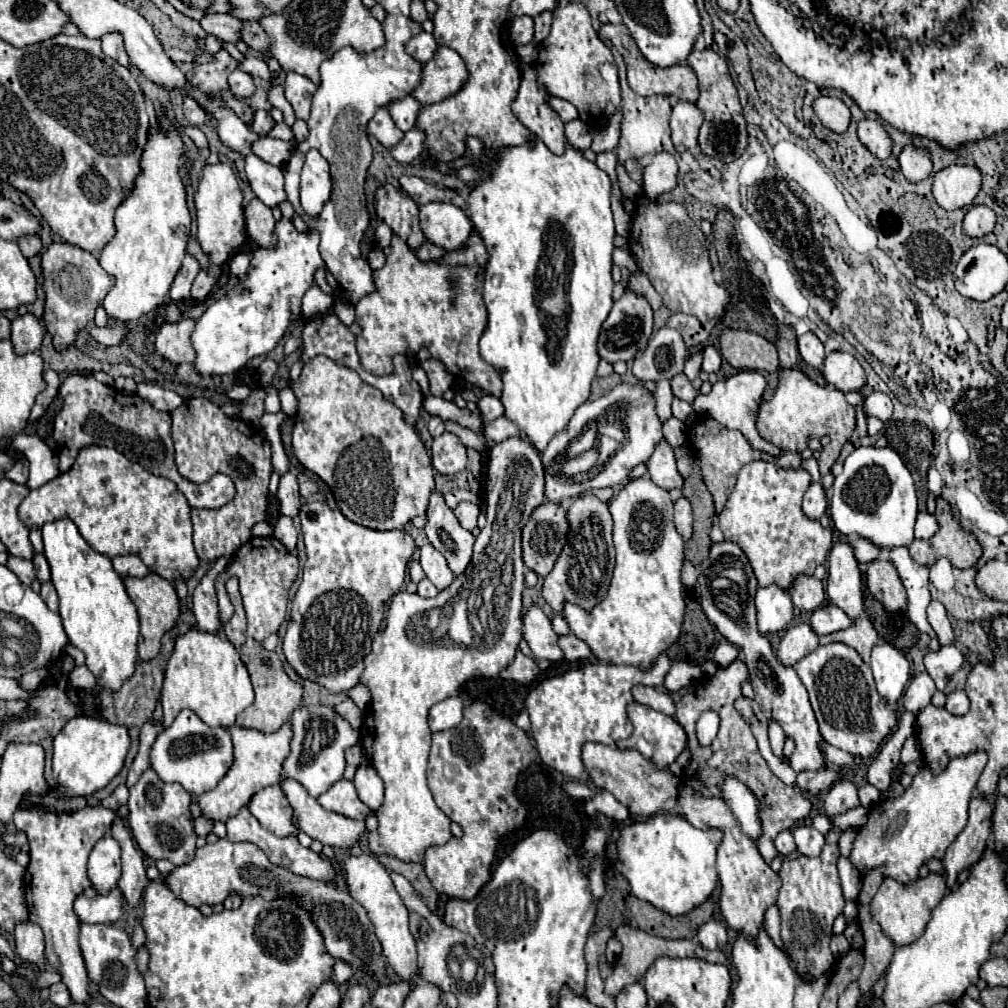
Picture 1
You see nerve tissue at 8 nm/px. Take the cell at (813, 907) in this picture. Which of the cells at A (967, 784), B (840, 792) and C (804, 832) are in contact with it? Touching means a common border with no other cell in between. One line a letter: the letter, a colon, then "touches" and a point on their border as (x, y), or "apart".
A: touches (866, 821)
B: touches (842, 813)
C: touches (819, 852)

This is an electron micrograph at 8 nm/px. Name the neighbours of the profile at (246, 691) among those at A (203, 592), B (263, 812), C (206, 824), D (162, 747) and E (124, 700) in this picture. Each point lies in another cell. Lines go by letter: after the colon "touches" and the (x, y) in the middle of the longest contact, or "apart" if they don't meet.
A: touches (207, 630)
B: apart
C: apart
D: touches (199, 717)
E: touches (168, 659)

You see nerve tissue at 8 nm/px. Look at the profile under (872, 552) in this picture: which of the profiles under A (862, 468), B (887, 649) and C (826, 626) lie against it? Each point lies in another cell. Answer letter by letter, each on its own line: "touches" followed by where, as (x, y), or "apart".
A: touches (870, 540)
B: apart
C: apart

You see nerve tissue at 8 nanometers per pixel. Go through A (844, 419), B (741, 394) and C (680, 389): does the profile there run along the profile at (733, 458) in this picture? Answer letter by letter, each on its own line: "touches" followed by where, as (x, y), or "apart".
A: touches (791, 450)
B: touches (743, 435)
C: apart

